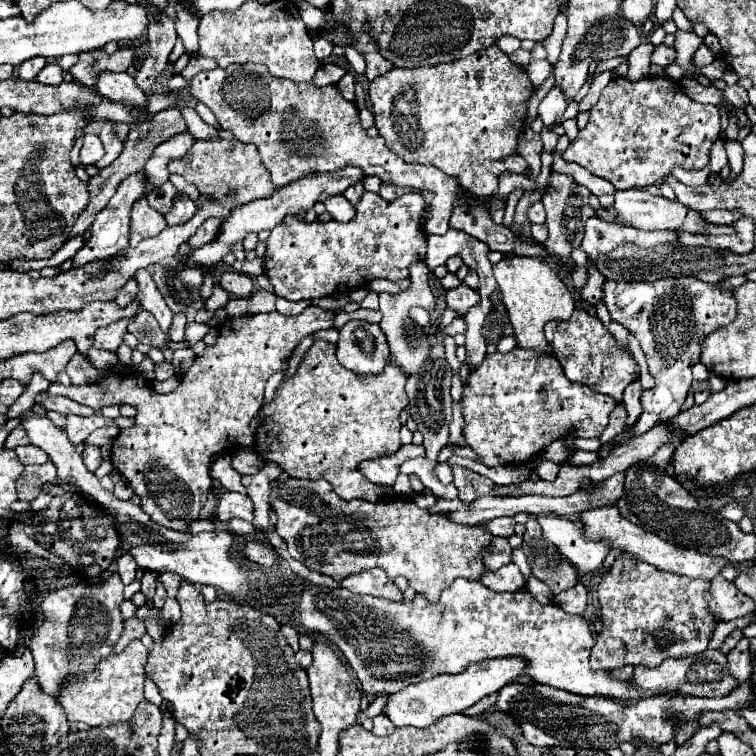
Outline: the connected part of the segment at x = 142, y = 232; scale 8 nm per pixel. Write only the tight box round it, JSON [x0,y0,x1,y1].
[130,199,164,247]

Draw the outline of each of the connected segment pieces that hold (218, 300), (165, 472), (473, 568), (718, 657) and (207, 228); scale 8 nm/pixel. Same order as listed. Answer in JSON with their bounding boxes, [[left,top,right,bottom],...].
[[206,285,228,309],[46,305,334,531],[270,479,492,603],[630,649,738,697],[188,217,218,247]]

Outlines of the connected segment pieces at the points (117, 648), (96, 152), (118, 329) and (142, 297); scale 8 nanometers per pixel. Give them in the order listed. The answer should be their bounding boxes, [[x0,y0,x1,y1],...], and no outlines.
[[114,617,146,653],[80,135,104,165],[94,317,132,351],[134,271,174,333]]

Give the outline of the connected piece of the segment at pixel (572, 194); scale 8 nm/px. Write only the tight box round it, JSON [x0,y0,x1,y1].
[542,173,596,259]

